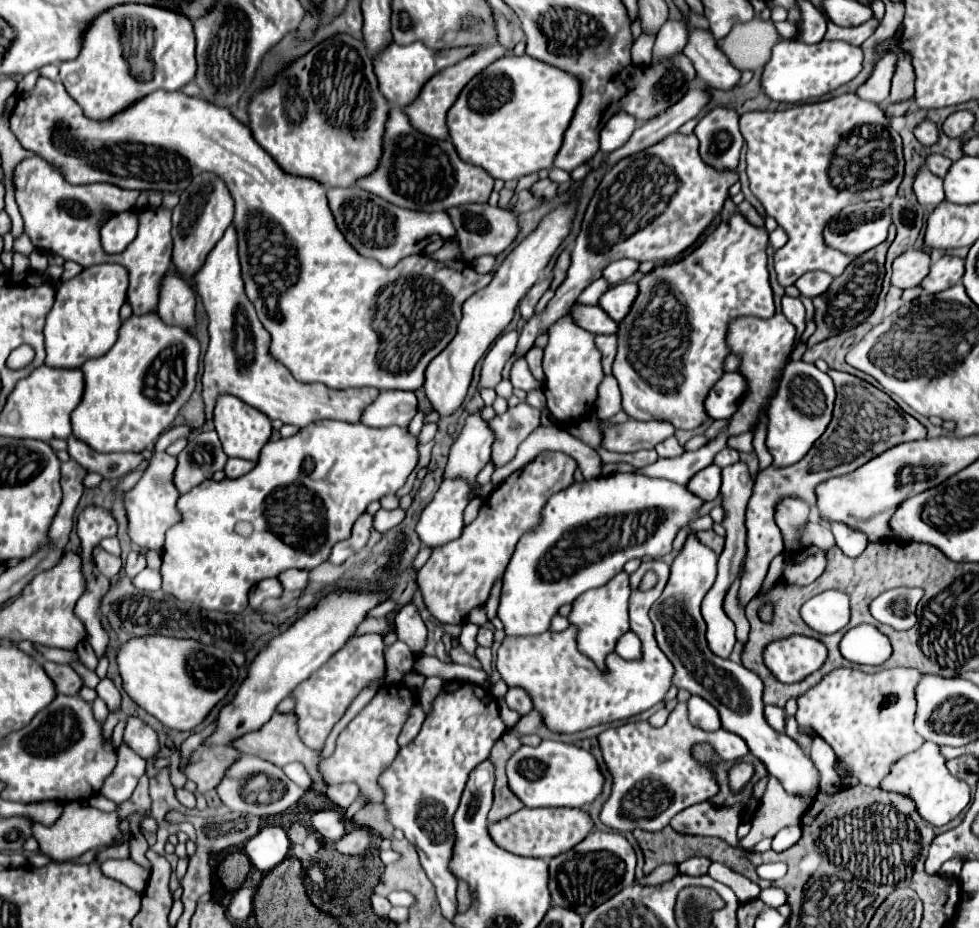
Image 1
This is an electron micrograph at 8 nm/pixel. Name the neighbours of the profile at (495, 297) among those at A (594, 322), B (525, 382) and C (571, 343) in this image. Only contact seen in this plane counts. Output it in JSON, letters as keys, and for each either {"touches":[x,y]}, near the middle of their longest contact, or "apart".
{"A":"apart","B":"apart","C":"apart"}

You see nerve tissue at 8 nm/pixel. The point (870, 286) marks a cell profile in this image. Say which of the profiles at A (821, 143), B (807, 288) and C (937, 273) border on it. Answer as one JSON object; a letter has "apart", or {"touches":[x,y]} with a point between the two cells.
{"A":{"touches":[846,267]},"B":{"touches":[826,290]},"C":"apart"}

